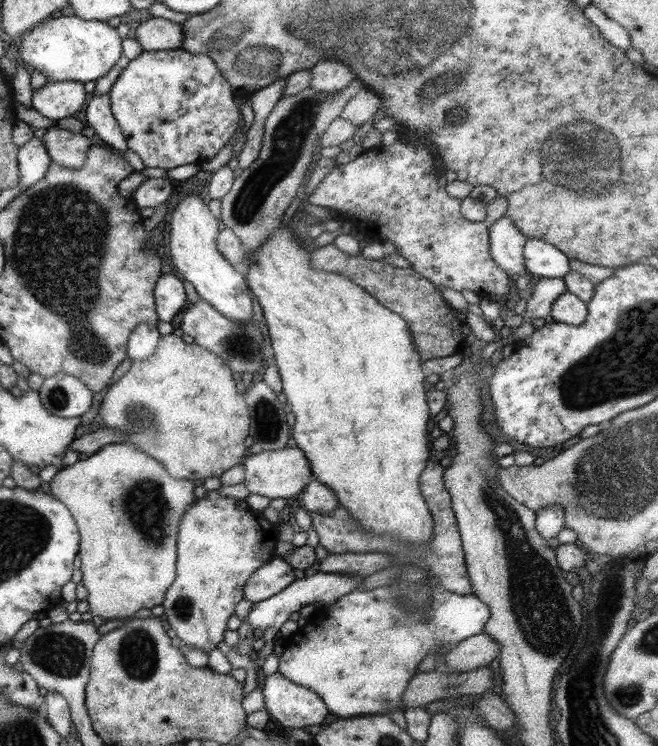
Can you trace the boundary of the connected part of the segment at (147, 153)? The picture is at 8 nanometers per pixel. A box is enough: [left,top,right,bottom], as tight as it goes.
[109,50,242,170]

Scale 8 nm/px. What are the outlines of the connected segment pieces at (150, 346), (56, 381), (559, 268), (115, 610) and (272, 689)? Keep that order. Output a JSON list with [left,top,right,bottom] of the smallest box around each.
[[128,322,160,362],[37,373,93,418],[523,238,571,278],[49,443,197,621],[261,671,332,729]]

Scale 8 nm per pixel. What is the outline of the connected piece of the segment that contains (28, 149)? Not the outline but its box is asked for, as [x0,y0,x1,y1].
[17,137,52,189]

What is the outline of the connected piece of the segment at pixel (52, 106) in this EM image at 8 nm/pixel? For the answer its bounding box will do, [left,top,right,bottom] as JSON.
[33,82,86,121]

